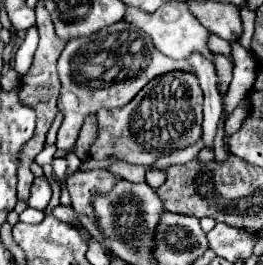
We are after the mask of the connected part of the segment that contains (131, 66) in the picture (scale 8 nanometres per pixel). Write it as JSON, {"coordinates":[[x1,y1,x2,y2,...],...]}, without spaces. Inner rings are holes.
{"coordinates":[[126,20,98,30,92,36,70,40,58,60,58,74,62,82,58,108,64,114,64,122,58,130,56,146,60,150,72,148,88,114,94,114,100,108,126,106,150,80,174,70,194,74,194,68,186,60,172,60,160,54,160,50,154,50,150,36,142,34,142,30]]}

